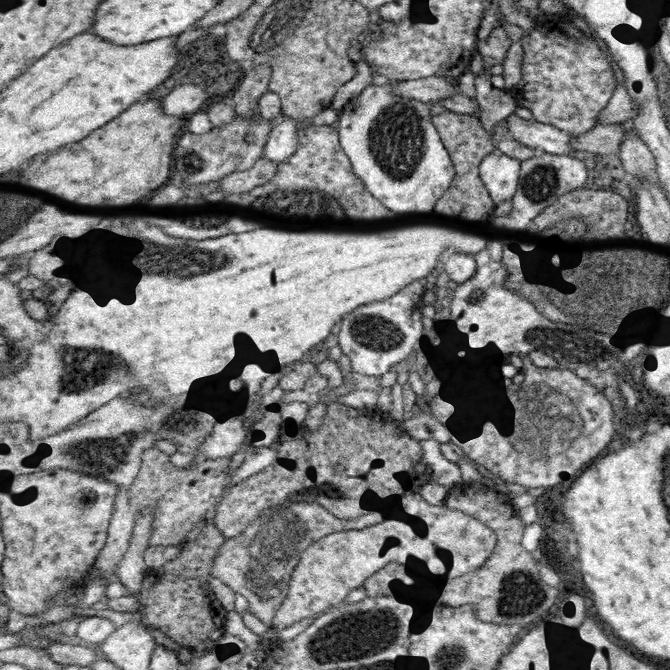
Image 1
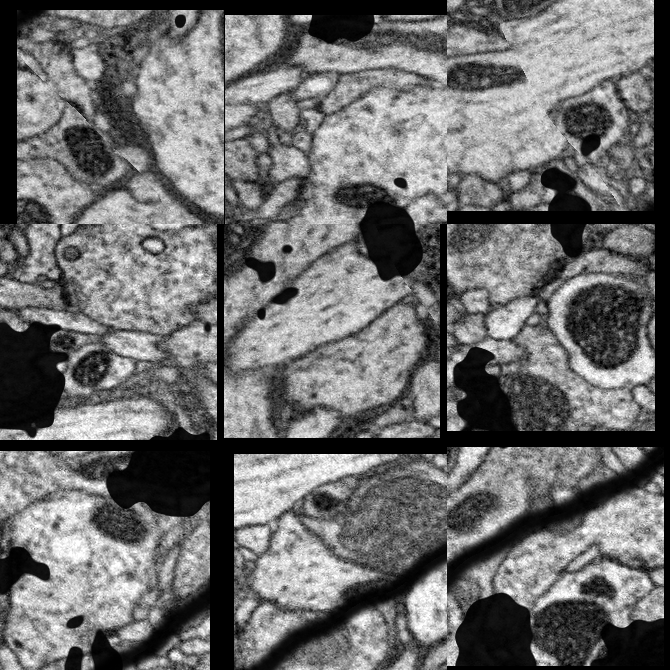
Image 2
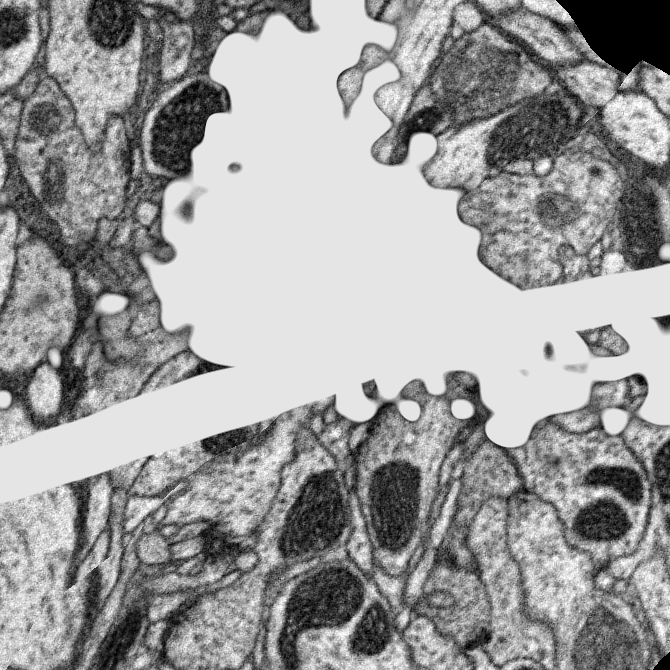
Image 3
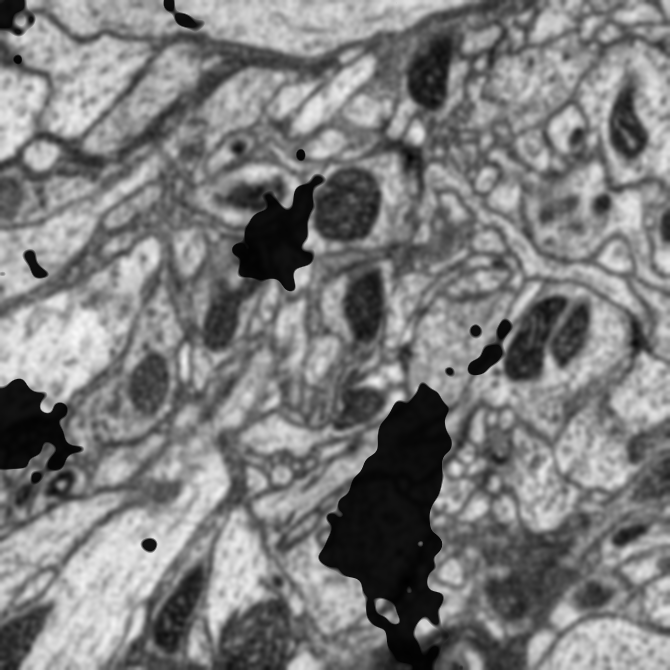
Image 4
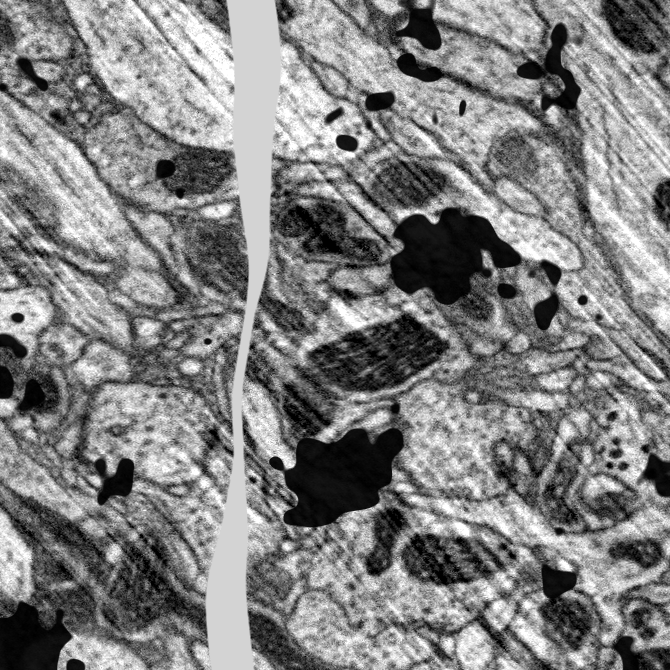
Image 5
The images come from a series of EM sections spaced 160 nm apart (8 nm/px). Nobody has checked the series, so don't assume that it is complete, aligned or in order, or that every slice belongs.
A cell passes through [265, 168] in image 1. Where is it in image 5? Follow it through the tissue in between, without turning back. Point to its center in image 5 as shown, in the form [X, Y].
[180, 177]

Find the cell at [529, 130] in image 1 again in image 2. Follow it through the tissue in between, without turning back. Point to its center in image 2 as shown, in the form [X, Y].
[141, 346]

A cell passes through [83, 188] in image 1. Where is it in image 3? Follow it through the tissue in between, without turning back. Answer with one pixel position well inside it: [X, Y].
[40, 321]

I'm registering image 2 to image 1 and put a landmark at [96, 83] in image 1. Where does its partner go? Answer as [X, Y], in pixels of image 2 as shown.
[326, 307]

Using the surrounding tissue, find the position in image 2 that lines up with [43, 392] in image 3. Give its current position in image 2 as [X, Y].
[326, 415]

